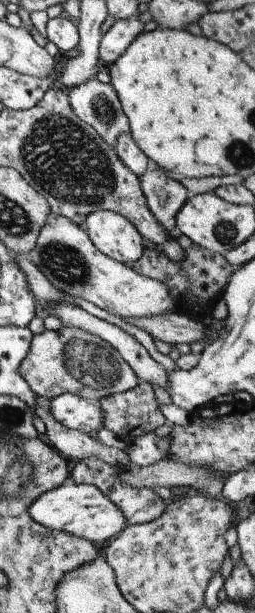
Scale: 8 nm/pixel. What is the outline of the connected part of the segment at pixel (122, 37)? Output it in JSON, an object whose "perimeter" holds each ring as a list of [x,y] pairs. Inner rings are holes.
{"perimeter":[[[137,16],[114,20],[114,24],[101,36],[98,43],[98,59],[112,64],[127,46],[143,32],[144,23]]]}

